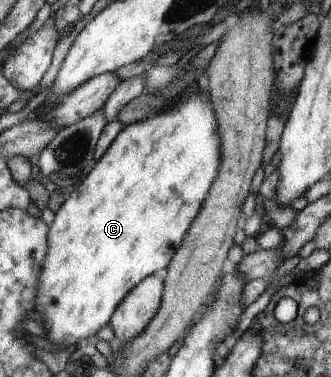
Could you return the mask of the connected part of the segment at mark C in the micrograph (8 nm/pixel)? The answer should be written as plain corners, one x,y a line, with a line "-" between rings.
204,79
198,80
198,86
200,86
199,89
186,93
171,107
162,109
155,115
145,119
132,121
130,124
124,125
118,131
117,138
110,143
105,154
98,160
95,160
90,172
74,186
68,198
55,211
54,219
48,225
47,254
43,259
37,284
38,294
36,296
42,296
42,300
36,300
35,296
35,301
38,302
36,320
45,332
44,339
54,344
62,344
64,348
70,350
86,342
93,341
96,336
96,328
104,326
108,322
108,318
112,318
118,303
125,298
129,290
134,288
143,278
156,273
158,268
164,269
169,260
173,258
177,248
181,246
184,233
199,214
202,201
206,198
206,193
218,172
220,164
220,141
219,134
217,133
217,120

